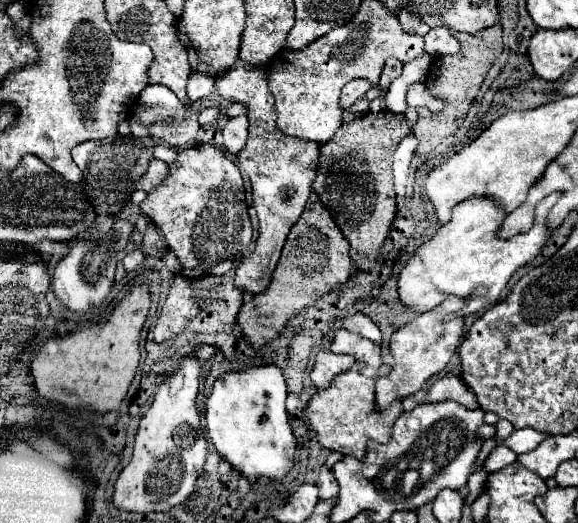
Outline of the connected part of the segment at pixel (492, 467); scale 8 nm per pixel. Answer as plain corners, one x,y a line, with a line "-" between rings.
498,445
498,447
488,455
488,459
484,461
484,465
486,465
486,471
492,473
492,471
498,471
498,469
514,463
514,461
516,461
516,453
514,453
512,449
504,447
504,445

